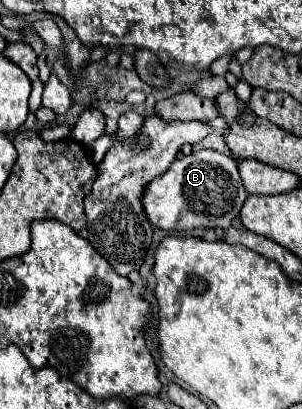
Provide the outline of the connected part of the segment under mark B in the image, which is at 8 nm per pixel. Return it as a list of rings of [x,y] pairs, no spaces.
[[[199,150],[197,154],[177,158],[167,168],[165,174],[151,180],[143,190],[141,204],[143,204],[147,220],[151,220],[153,226],[157,226],[161,230],[167,230],[167,232],[183,232],[183,230],[193,230],[193,228],[199,228],[199,226],[227,230],[227,228],[231,228],[233,218],[237,218],[245,198],[247,198],[247,192],[241,184],[237,162],[231,156],[225,156],[217,150]]]

